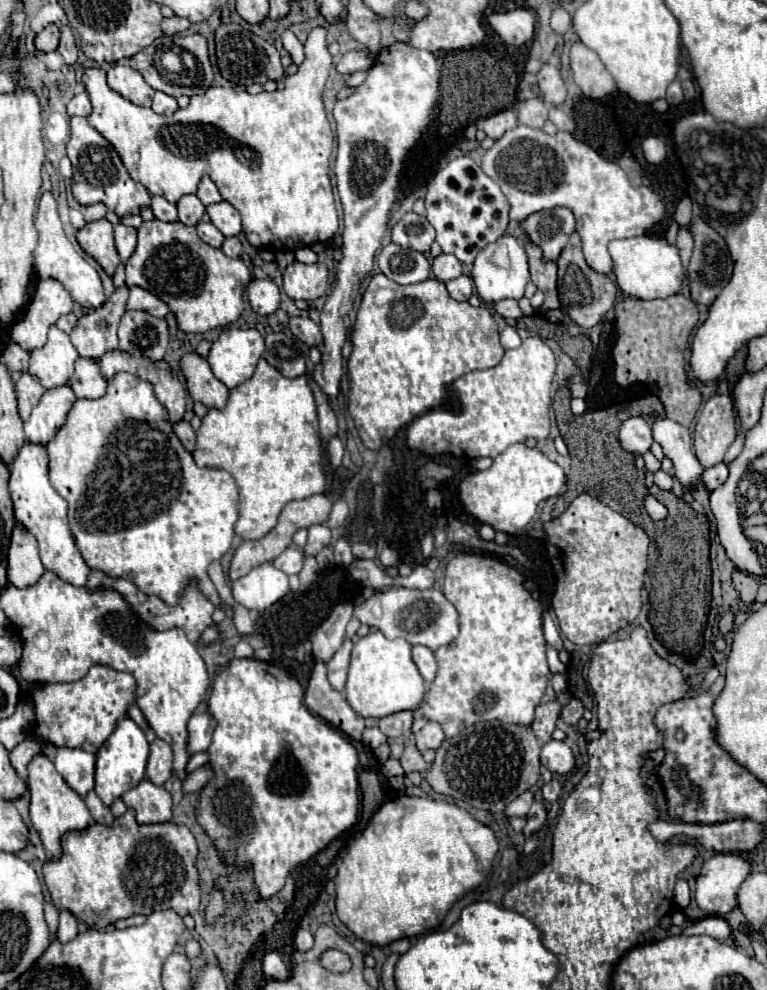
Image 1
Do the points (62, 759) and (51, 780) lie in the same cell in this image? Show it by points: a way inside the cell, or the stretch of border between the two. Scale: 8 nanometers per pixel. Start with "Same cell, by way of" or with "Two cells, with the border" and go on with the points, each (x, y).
Two cells, with the border (42, 753), (52, 761), (58, 773), (69, 784), (69, 787), (84, 798)

